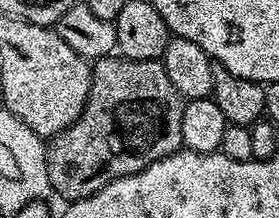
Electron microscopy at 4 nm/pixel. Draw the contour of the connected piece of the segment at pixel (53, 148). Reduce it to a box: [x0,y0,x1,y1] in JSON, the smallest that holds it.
[46,56,186,202]

